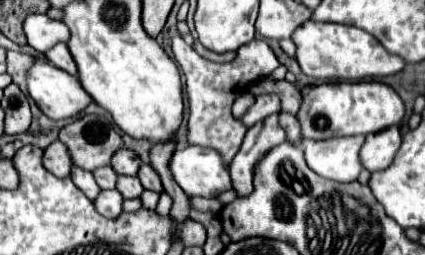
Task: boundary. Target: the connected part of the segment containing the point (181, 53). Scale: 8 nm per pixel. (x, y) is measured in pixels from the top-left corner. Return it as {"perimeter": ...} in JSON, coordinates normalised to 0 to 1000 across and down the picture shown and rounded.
{"perimeter":[[[428,141],[405,149],[405,204],[409,227],[438,298],[438,376],[442,376],[442,557],[466,573],[494,573],[513,588],[532,643],[560,596],[569,541],[579,525],[579,494],[565,486],[546,455],[546,400],[579,361],[588,322],[635,298],[654,259],[654,227],[645,220],[640,188],[621,157],[593,157],[560,196],[560,220],[546,243],[499,243],[475,227],[452,180],[442,180]]]}

